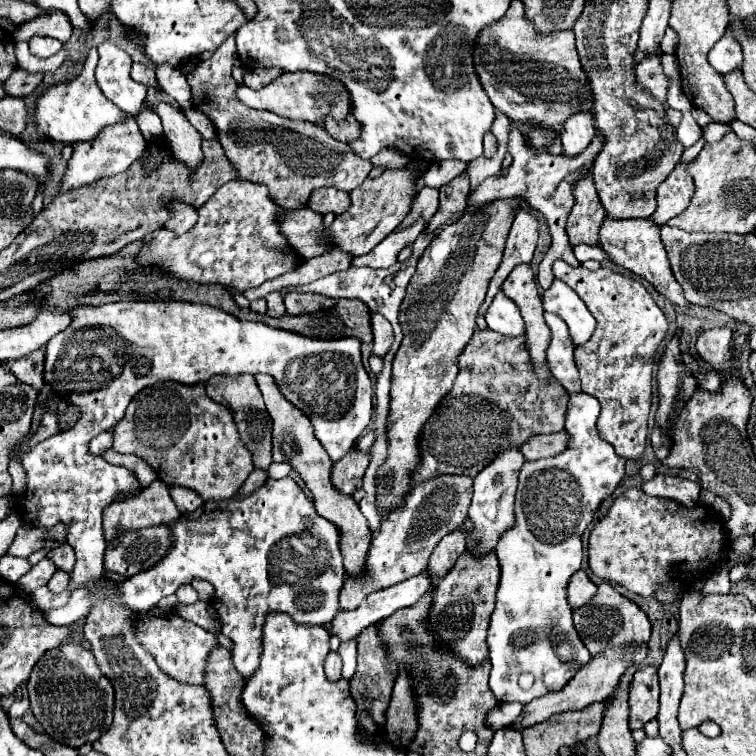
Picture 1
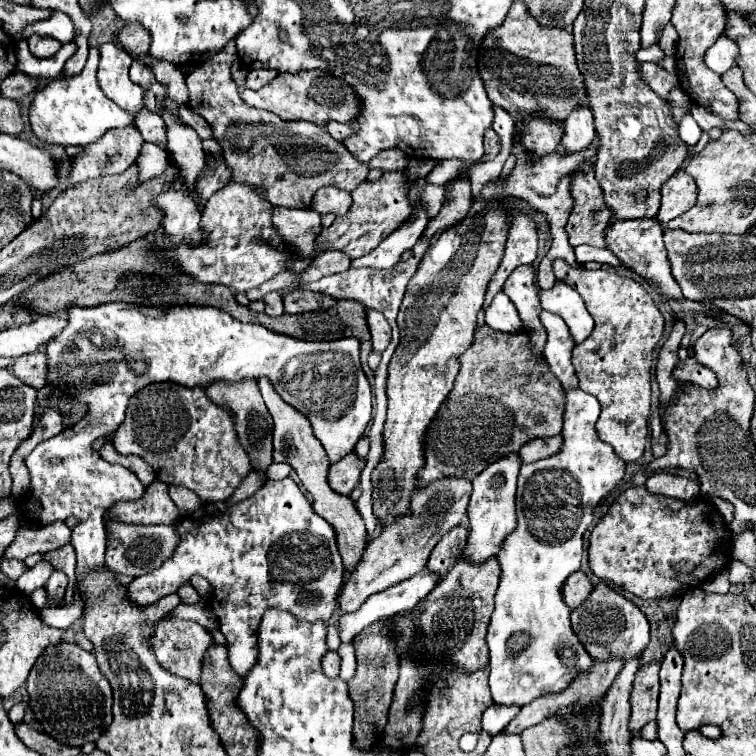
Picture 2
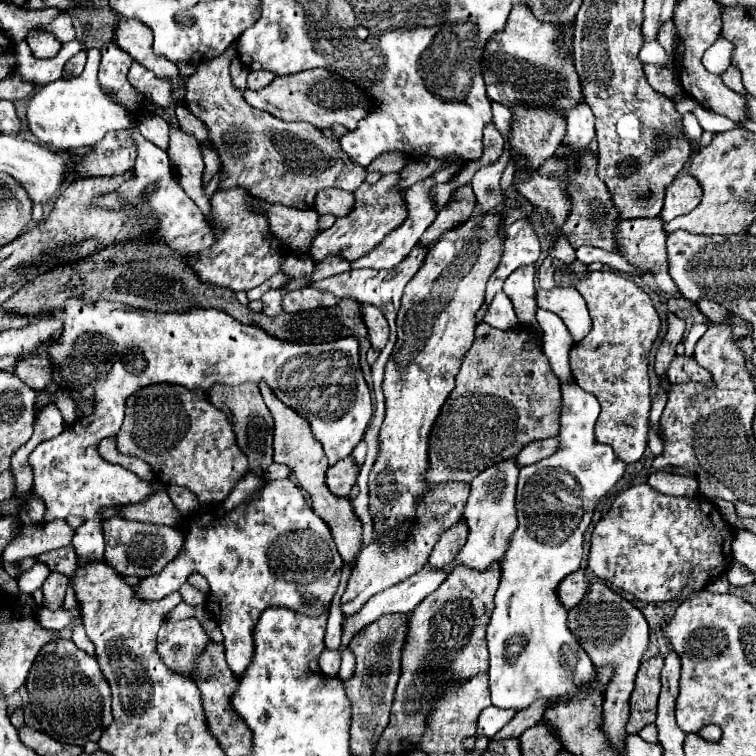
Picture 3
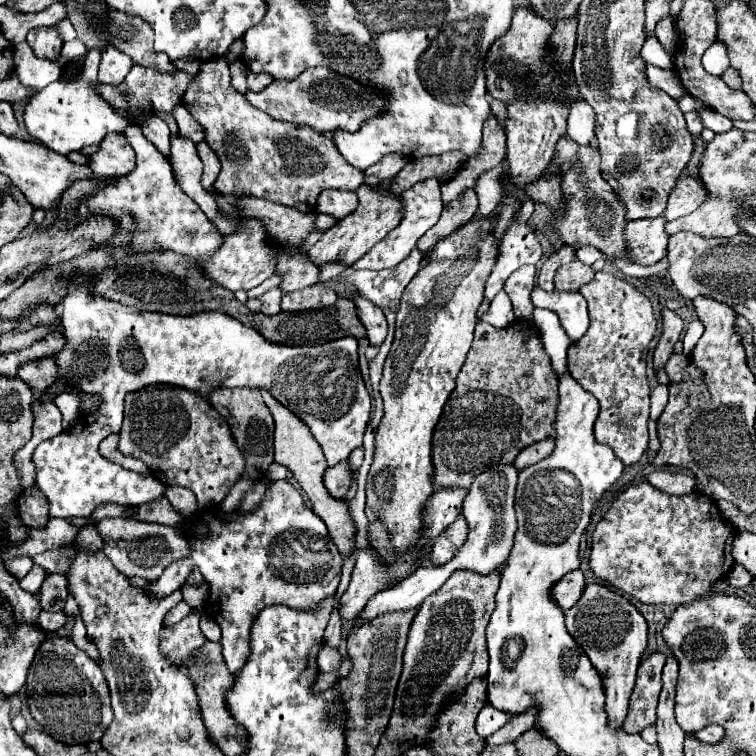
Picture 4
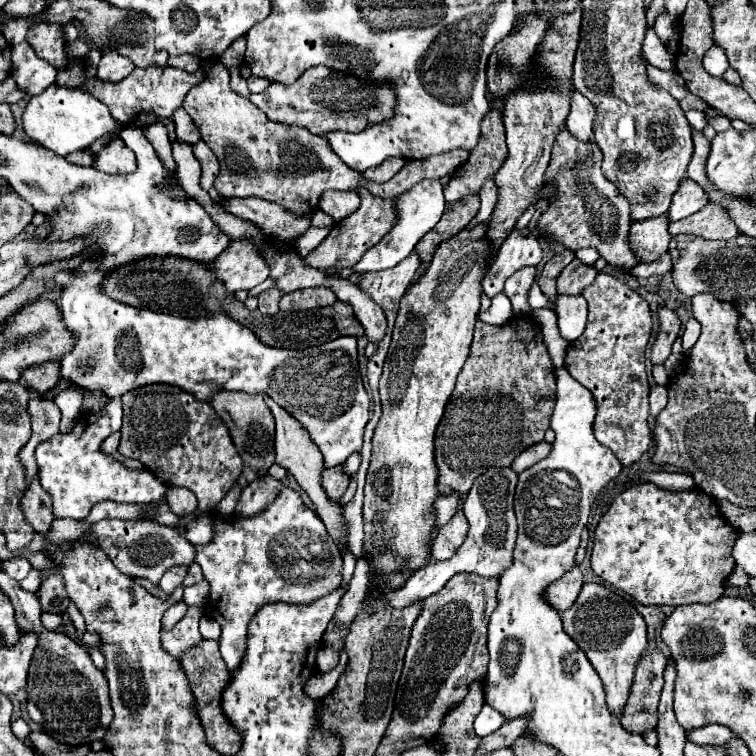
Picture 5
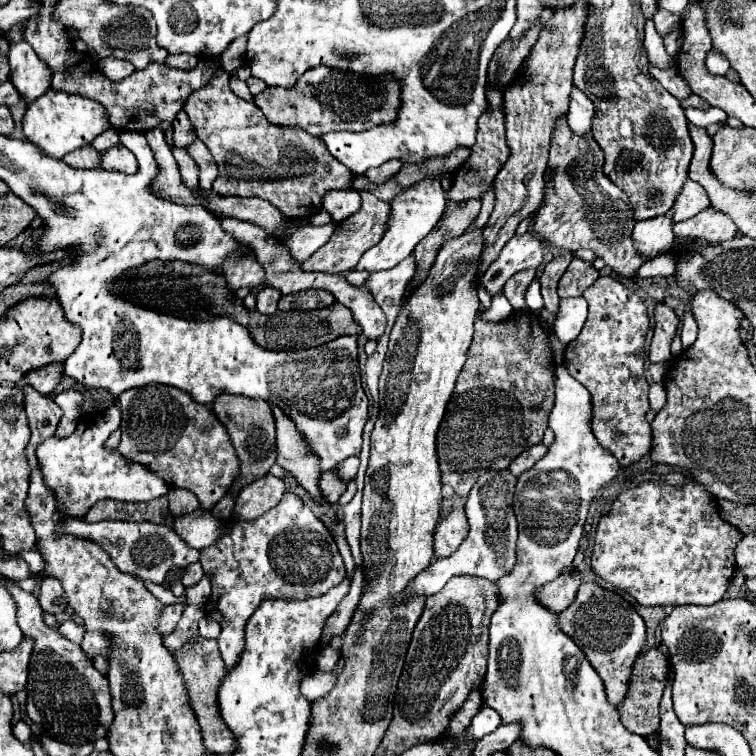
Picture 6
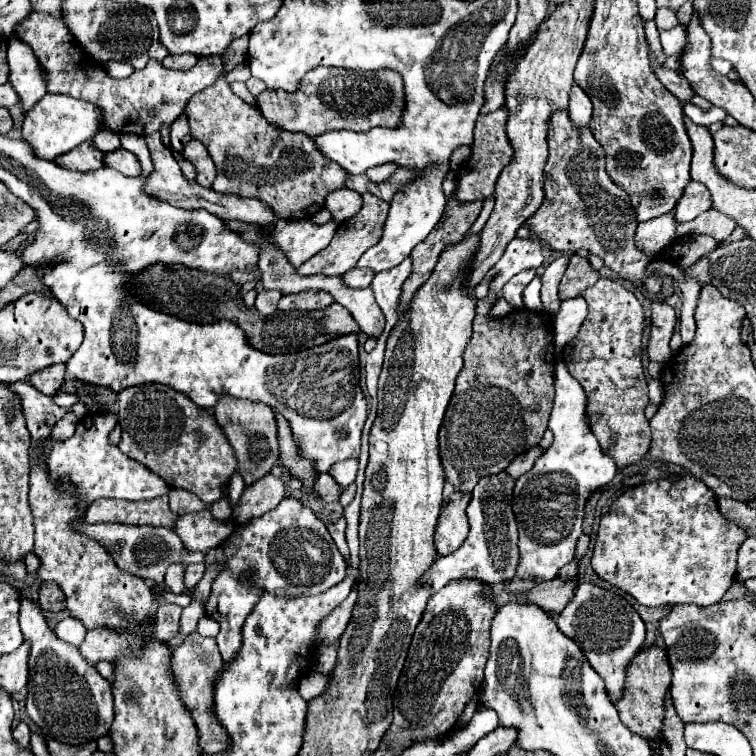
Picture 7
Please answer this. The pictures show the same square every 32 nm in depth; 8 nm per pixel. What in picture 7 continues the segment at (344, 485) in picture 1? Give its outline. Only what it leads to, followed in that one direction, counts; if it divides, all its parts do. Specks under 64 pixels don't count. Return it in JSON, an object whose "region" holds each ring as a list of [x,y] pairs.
{"region":[[[324,472],[316,478],[316,488],[314,488],[316,496],[326,502],[326,504],[332,504],[332,502],[338,502],[340,494],[342,494],[342,486],[332,478],[332,474]]]}

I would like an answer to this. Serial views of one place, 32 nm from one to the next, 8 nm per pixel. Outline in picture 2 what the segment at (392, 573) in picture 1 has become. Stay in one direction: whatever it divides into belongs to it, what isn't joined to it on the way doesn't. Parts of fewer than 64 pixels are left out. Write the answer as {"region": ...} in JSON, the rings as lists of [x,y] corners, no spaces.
{"region":[[[444,478],[444,480],[434,480],[428,486],[420,486],[416,494],[412,494],[412,512],[408,512],[408,516],[400,516],[396,524],[388,524],[388,528],[382,528],[380,536],[368,544],[362,562],[348,576],[342,588],[340,610],[354,612],[372,592],[382,592],[422,572],[440,536],[444,536],[446,532],[450,532],[452,528],[464,522],[470,494],[472,494],[472,482],[464,478]]]}

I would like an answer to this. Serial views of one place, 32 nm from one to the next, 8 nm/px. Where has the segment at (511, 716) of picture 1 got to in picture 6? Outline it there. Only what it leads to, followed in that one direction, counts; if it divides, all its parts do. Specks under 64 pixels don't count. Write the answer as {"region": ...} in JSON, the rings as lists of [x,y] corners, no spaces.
{"region":[[[482,706],[482,710],[474,716],[472,726],[470,726],[470,730],[468,730],[468,734],[464,738],[476,738],[476,740],[480,740],[482,736],[494,732],[500,724],[502,724],[500,714],[496,710],[492,710],[492,708],[488,708],[488,706]]]}

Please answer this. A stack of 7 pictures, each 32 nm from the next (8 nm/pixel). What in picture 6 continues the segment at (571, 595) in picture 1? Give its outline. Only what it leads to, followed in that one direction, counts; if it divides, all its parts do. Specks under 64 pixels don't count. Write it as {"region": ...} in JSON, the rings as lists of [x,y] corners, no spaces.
{"region":[[[574,568],[572,572],[566,572],[564,576],[544,584],[540,592],[536,592],[536,598],[552,612],[562,612],[564,608],[568,608],[568,602],[576,598],[576,590],[580,588],[580,584],[582,584],[582,576]]]}

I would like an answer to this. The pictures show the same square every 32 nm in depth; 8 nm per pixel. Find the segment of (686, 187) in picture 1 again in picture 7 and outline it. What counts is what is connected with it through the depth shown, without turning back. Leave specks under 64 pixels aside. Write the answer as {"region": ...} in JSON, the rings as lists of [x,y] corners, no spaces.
{"region":[[[688,182],[688,188],[684,188],[684,196],[680,196],[676,208],[674,208],[674,218],[676,222],[686,222],[696,218],[698,214],[706,212],[712,208],[710,192],[700,184],[700,182]]]}

